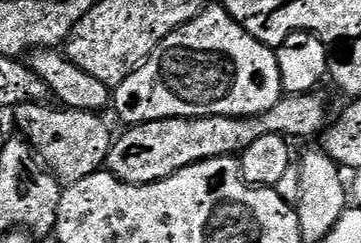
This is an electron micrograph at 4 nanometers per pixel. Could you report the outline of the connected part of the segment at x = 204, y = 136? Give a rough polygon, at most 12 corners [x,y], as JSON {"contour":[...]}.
{"contour":[[320,94],[258,115],[156,119],[114,138],[105,167],[154,183],[240,156],[259,137],[320,136]]}

